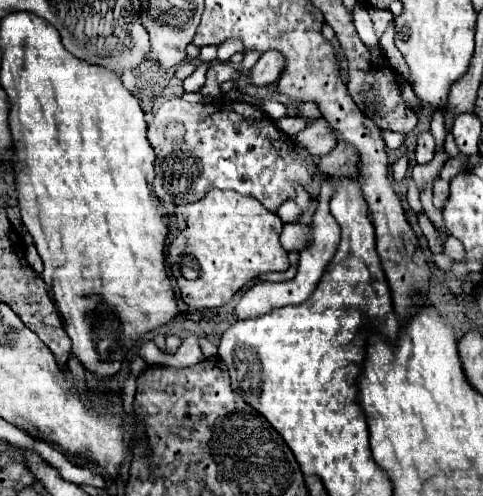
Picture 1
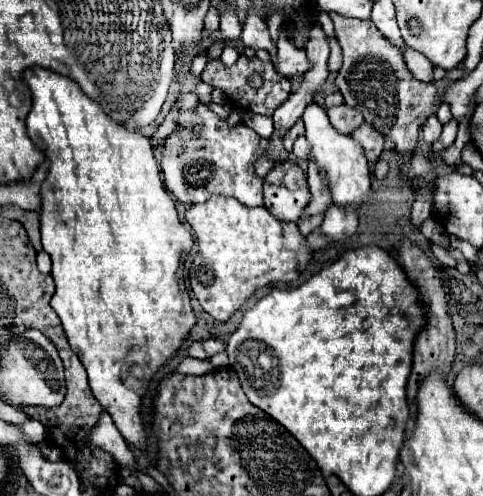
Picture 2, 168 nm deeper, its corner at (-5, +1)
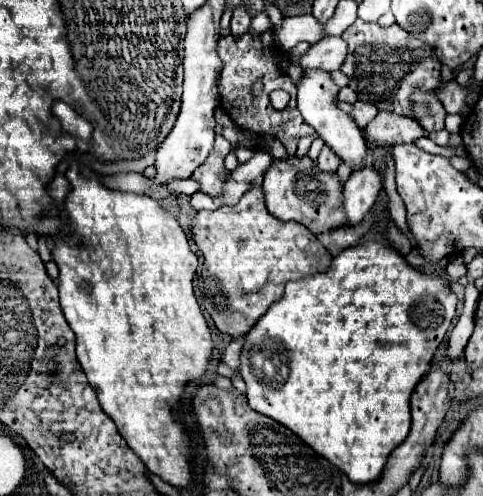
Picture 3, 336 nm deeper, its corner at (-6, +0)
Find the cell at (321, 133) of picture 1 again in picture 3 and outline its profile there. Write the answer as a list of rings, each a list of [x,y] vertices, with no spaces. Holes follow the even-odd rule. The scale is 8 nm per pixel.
[[[356,102],[354,110],[352,110],[352,118],[360,128],[364,128],[368,122],[372,122],[376,114],[378,114],[378,108],[374,104],[366,104],[366,102]]]

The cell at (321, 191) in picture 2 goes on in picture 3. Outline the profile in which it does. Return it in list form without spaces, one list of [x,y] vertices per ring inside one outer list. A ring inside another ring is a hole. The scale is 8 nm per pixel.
[[[324,144],[324,148],[322,148],[322,152],[320,152],[320,156],[318,156],[316,162],[318,162],[320,170],[324,170],[324,172],[336,172],[342,160],[340,160],[338,154],[334,154],[334,152]]]

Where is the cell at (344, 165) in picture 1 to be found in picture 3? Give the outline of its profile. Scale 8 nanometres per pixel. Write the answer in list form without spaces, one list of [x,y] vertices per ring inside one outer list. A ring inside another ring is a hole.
[[[380,112],[368,126],[366,126],[370,148],[382,144],[402,144],[402,142],[416,142],[426,132],[424,128],[410,116],[394,116],[392,112]]]

